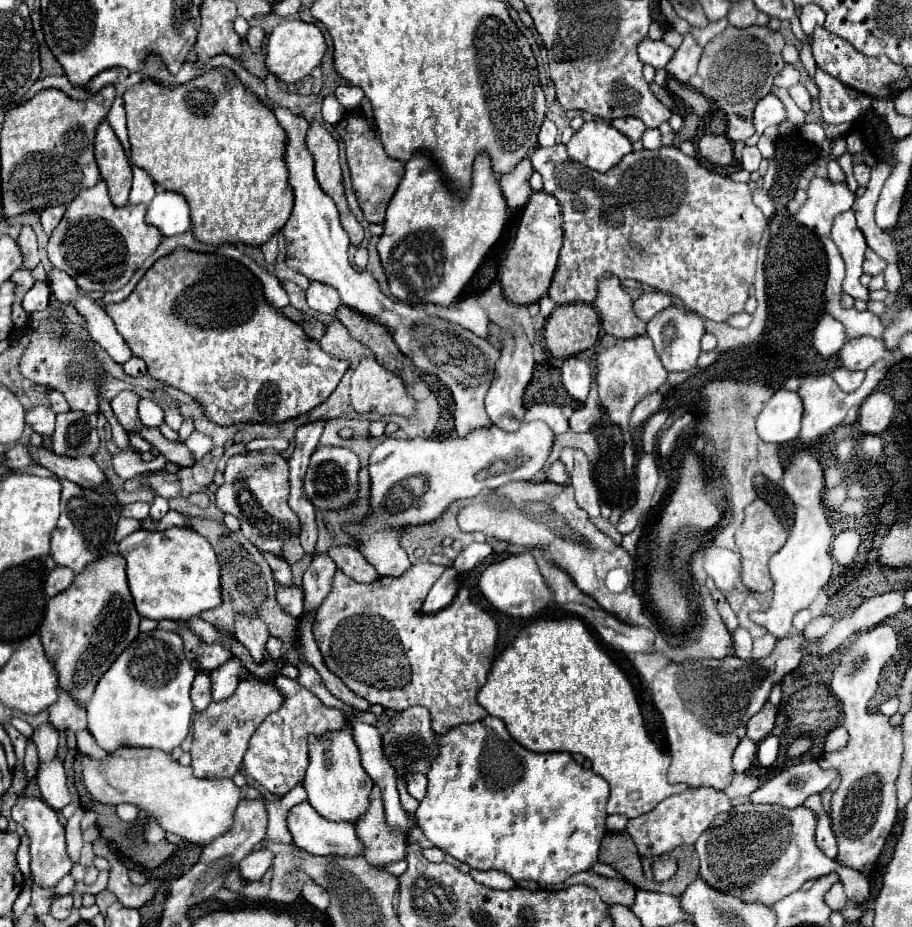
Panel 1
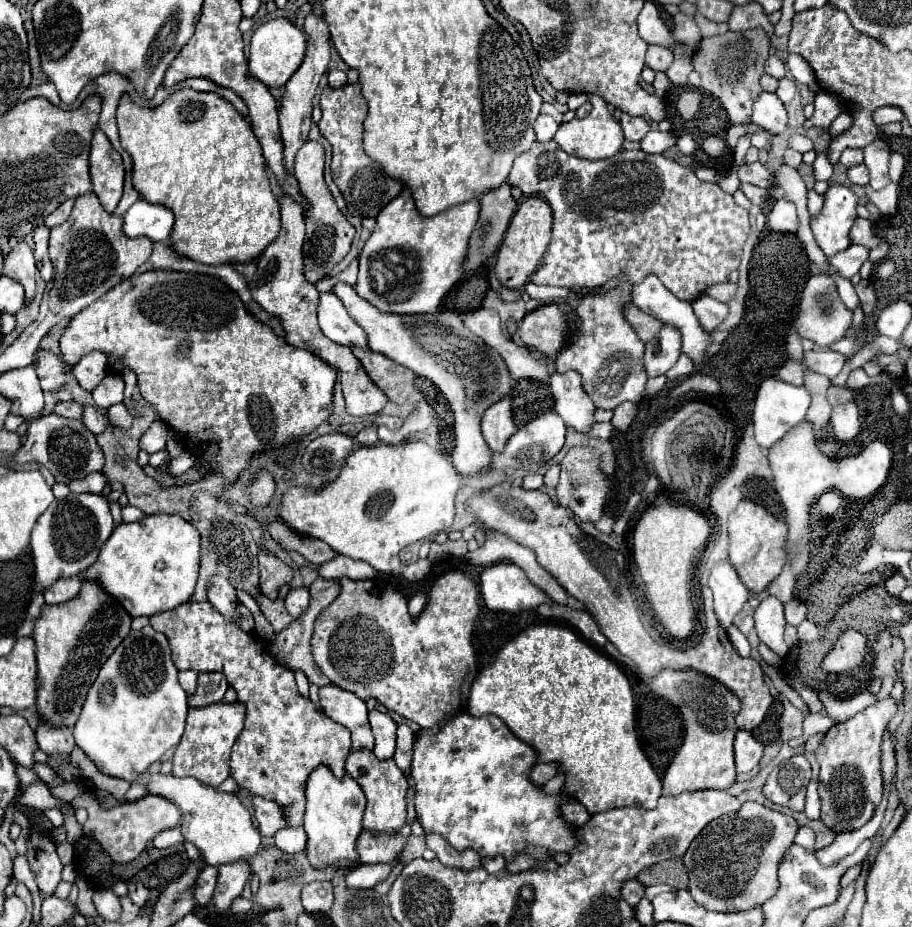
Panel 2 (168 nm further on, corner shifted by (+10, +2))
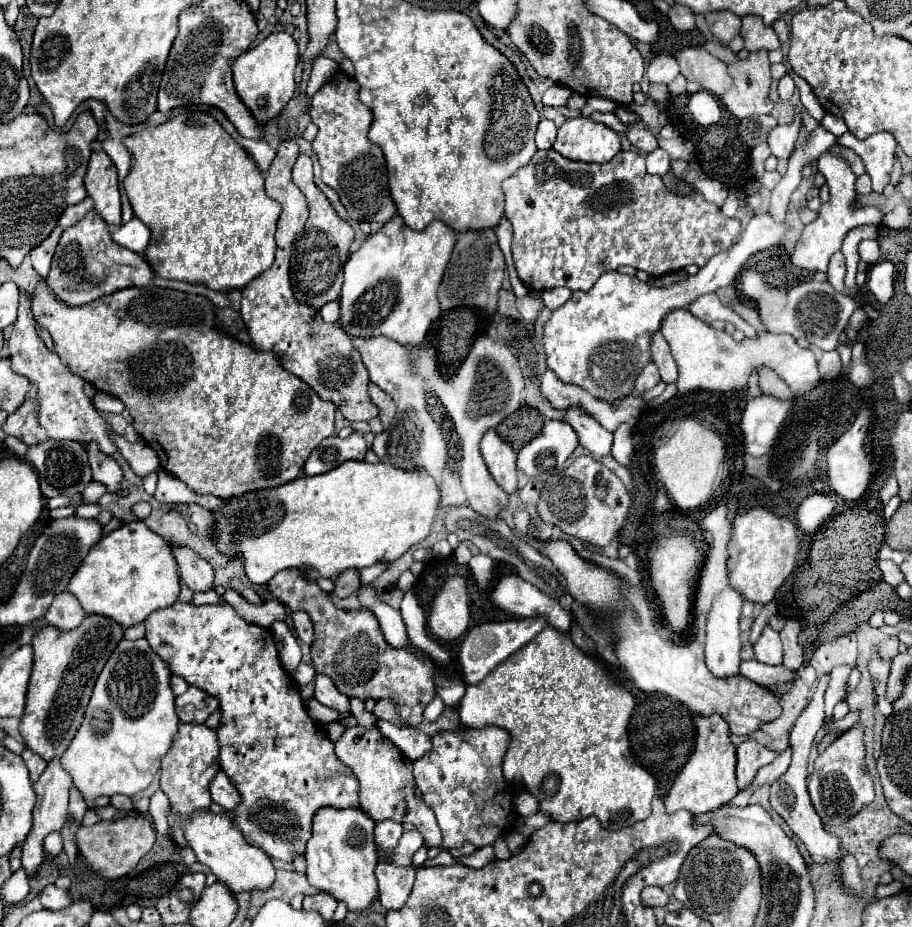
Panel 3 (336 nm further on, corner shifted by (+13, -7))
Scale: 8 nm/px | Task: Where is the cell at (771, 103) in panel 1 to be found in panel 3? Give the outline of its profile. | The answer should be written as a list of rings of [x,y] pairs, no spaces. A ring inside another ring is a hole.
[[[799,123],[777,125],[767,133],[767,145],[777,159],[787,159],[795,149],[795,139],[799,133]]]

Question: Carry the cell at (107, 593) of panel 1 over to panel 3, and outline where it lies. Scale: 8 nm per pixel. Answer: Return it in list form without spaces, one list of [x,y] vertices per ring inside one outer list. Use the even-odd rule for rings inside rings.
[[[87,615],[83,623],[71,631],[45,625],[35,633],[31,641],[35,663],[27,691],[25,715],[19,725],[25,745],[33,753],[41,755],[45,761],[63,755],[81,725],[93,685],[121,639],[123,627],[103,615]]]

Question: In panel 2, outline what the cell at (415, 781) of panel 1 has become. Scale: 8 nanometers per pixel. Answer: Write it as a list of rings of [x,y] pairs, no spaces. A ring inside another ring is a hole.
[[[378,710],[368,712],[368,722],[374,734],[374,754],[380,760],[392,758],[396,750],[396,722],[388,714]]]

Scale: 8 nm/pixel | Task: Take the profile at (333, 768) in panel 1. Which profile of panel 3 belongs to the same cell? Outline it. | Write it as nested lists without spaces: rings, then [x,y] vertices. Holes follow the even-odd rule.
[[[321,807],[313,815],[313,835],[307,841],[307,881],[319,891],[331,893],[335,899],[345,901],[349,911],[367,909],[377,897],[375,863],[377,853],[373,847],[375,823],[367,819],[361,809],[335,809]]]

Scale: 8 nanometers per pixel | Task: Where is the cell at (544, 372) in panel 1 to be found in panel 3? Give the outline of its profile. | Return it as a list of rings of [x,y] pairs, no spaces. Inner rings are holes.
[[[523,405],[497,425],[497,433],[507,439],[507,443],[511,443],[515,451],[519,451],[525,443],[529,443],[529,439],[533,439],[543,429],[543,423],[545,421],[535,407]]]

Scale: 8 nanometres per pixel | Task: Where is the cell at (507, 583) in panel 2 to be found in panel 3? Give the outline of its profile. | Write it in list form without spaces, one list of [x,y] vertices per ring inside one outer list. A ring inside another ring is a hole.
[[[505,575],[495,581],[489,591],[489,597],[495,607],[515,617],[547,617],[549,625],[569,633],[569,625],[573,615],[563,611],[555,599],[549,599],[543,591],[523,581],[517,575]]]

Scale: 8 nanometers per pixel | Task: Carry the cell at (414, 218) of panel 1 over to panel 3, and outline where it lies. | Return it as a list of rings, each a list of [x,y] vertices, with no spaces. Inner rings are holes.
[[[399,215],[385,223],[377,233],[369,235],[369,239],[347,259],[343,267],[345,277],[341,287],[341,321],[345,323],[345,331],[357,337],[385,335],[409,347],[421,345],[431,323],[441,315],[437,289],[441,285],[455,241],[455,231],[443,221],[433,221],[423,231],[413,231],[403,223]]]

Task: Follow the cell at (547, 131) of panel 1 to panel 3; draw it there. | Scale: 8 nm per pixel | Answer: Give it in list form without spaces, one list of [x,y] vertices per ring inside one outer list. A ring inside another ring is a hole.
[[[541,119],[537,125],[537,135],[535,135],[537,149],[551,149],[555,143],[555,135],[557,135],[555,123],[549,119]]]

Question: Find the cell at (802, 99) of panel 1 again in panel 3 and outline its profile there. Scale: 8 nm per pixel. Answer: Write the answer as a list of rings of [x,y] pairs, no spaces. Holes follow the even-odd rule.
[[[785,75],[785,77],[779,81],[779,99],[781,99],[781,103],[789,103],[791,97],[793,97],[793,91],[795,91],[793,79],[791,79],[789,75]]]

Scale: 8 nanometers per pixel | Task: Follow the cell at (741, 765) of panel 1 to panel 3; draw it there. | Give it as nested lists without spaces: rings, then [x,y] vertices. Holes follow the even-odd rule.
[[[743,741],[737,745],[737,785],[739,789],[747,787],[751,779],[755,777],[757,769],[763,765],[769,765],[771,761],[777,759],[777,751],[771,751],[757,741]]]

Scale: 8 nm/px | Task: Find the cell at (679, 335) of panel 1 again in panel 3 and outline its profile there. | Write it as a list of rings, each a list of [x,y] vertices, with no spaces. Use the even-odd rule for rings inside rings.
[[[647,363],[643,367],[643,371],[639,373],[637,377],[637,391],[633,395],[641,395],[643,391],[649,391],[651,387],[655,387],[657,383],[661,381],[661,375],[659,375],[659,369],[655,363]]]

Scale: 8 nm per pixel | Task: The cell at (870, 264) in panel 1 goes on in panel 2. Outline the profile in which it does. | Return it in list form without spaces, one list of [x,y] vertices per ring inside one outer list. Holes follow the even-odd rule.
[[[848,246],[848,250],[842,250],[840,254],[834,254],[830,260],[828,260],[828,266],[832,272],[840,274],[842,278],[852,278],[862,262],[868,258],[868,248],[864,246]]]

